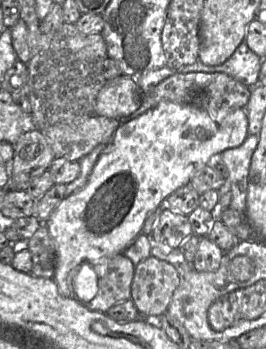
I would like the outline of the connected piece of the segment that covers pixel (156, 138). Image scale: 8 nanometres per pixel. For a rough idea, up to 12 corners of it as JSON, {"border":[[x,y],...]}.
{"border":[[170,101],[122,123],[43,222],[53,279],[122,254],[248,135]]}

